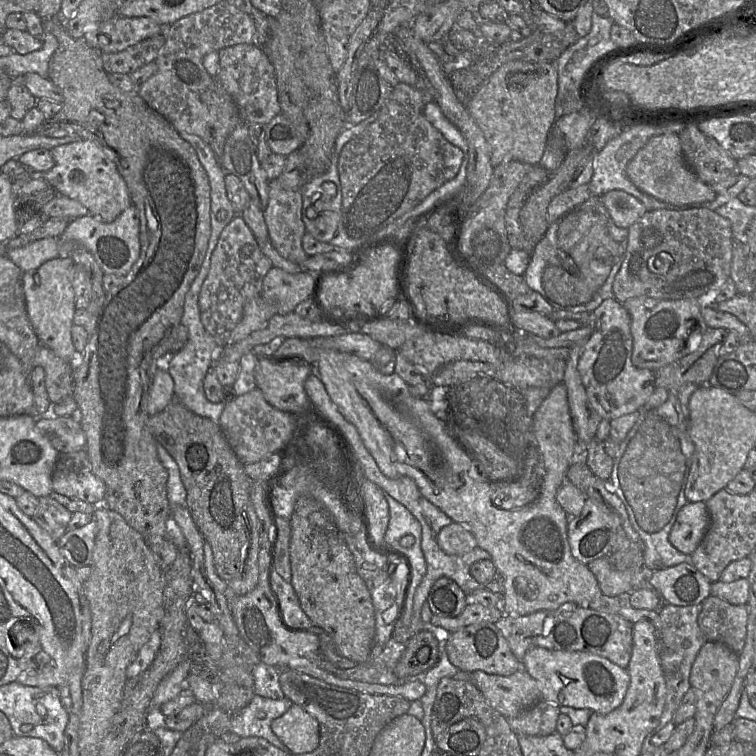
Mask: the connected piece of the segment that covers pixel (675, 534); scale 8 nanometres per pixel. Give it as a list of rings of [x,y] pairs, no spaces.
[[[687,502],[677,515],[669,540],[680,552],[692,555],[705,536],[709,524],[706,503]]]

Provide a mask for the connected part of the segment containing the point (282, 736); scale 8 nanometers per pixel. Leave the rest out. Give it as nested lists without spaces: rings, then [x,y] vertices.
[[[296,704],[273,720],[271,729],[291,755],[311,753],[319,745],[318,721]]]

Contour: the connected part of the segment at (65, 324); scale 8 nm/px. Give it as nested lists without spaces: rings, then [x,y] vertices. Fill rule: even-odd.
[[[57,257],[22,275],[27,315],[34,332],[42,345],[67,361],[71,361],[76,352],[71,335],[76,310],[73,288],[75,267],[71,257]]]

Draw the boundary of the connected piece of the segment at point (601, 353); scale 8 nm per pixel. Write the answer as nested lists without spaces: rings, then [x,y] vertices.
[[[614,297],[604,300],[593,311],[593,332],[578,362],[578,371],[591,405],[609,421],[644,407],[655,390],[655,371],[633,365],[631,318],[623,304]]]

